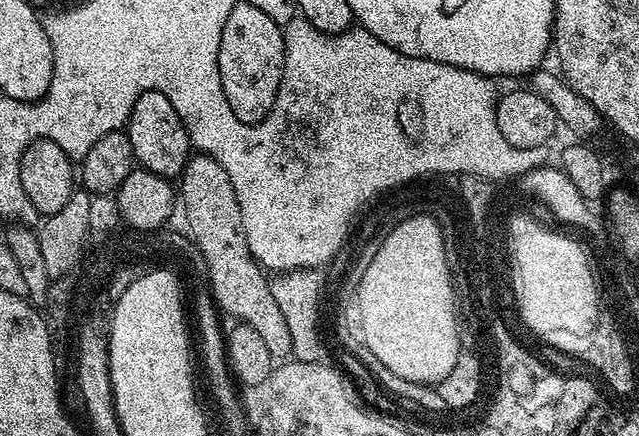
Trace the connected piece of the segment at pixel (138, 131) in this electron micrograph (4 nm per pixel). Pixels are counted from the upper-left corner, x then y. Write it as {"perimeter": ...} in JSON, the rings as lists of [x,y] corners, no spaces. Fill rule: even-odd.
{"perimeter":[[[149,90],[136,100],[124,131],[130,137],[135,163],[143,170],[151,170],[162,178],[177,179],[192,157],[190,137],[172,108],[172,100],[164,92]]]}

